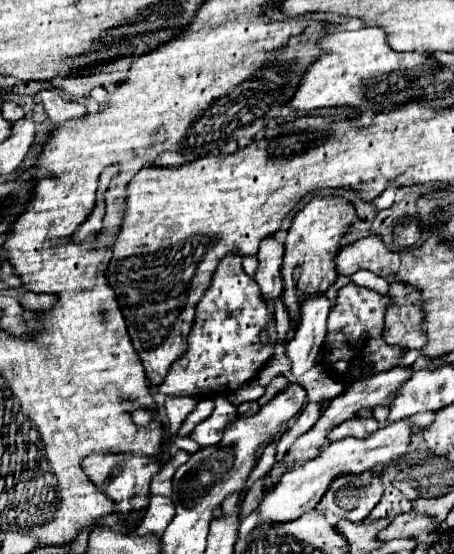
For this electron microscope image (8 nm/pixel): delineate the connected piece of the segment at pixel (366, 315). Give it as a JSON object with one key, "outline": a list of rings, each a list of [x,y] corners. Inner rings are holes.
{"outline":[[[348,284],[340,290],[338,300],[334,310],[330,312],[328,318],[328,336],[326,336],[326,362],[338,362],[342,368],[346,368],[346,378],[342,378],[346,384],[366,380],[378,372],[386,372],[394,368],[406,350],[398,346],[388,346],[382,338],[382,328],[384,328],[384,312],[388,306],[390,298],[380,296],[374,290],[360,288],[356,284]],[[362,350],[374,350],[374,358],[370,364],[360,360]]]}

